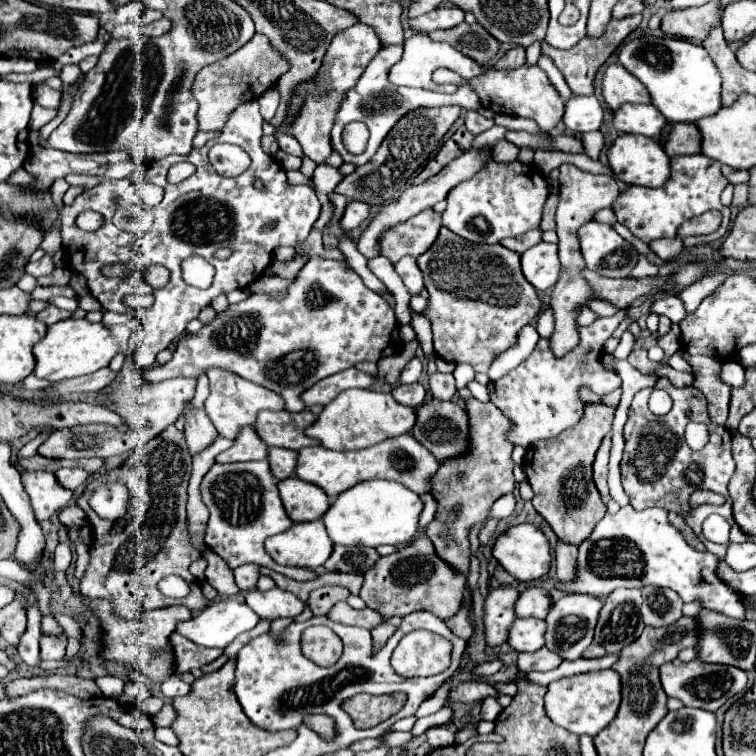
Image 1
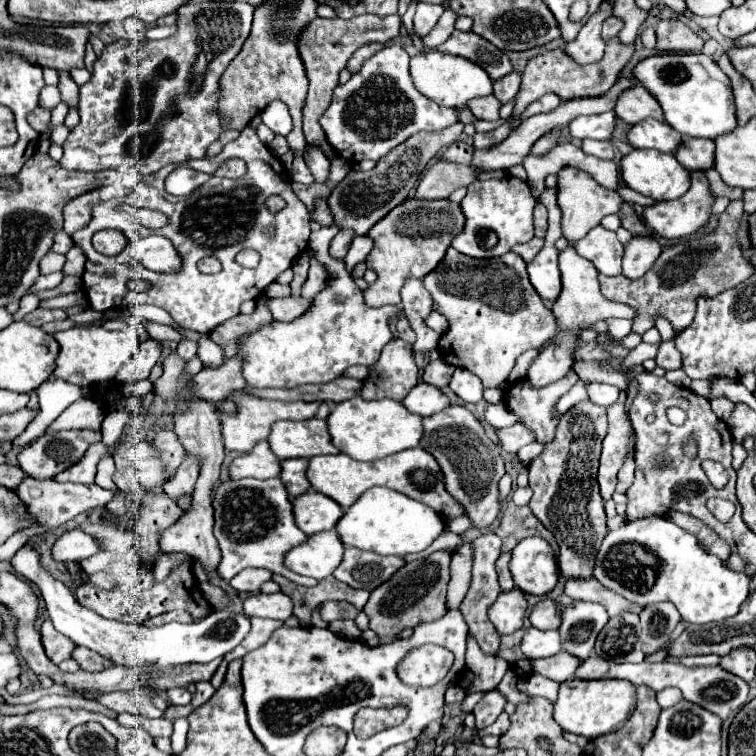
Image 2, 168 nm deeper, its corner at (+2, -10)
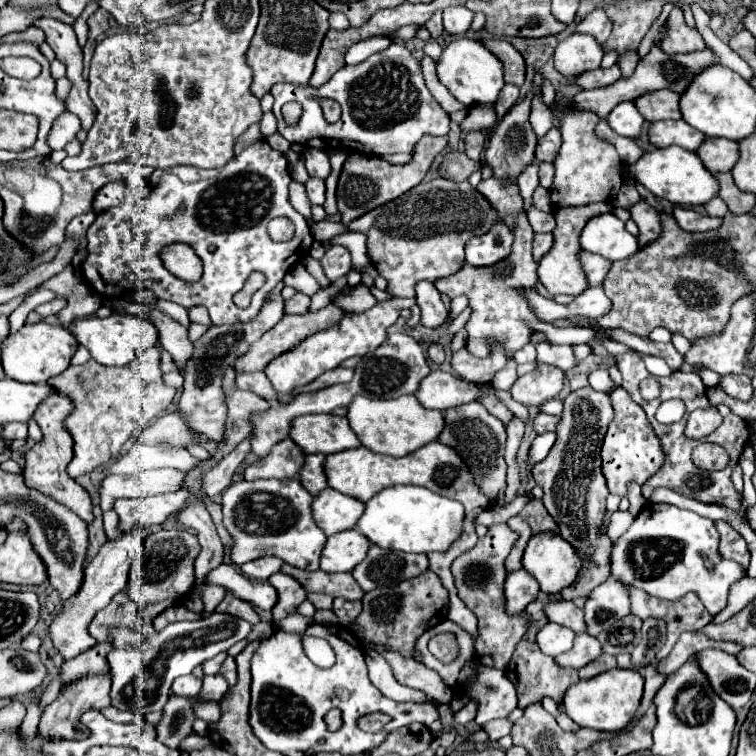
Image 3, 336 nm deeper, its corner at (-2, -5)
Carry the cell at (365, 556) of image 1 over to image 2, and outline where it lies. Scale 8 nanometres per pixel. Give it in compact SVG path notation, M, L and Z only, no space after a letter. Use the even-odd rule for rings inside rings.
M347 547L343 563L337 567L333 577L355 589L373 591L379 587L379 583L391 579L391 575L397 573L403 565L403 557L383 557L373 551Z

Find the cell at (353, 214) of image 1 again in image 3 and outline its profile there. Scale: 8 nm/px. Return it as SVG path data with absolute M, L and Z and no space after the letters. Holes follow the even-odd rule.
M331 244L325 252L325 256L321 258L321 266L323 266L325 276L333 282L351 270L351 254L345 246Z

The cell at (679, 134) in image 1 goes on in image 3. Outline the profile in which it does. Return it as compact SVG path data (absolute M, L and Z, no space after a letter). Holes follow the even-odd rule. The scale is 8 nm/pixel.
M705 138L697 156L709 172L729 172L739 158L737 142L727 138Z

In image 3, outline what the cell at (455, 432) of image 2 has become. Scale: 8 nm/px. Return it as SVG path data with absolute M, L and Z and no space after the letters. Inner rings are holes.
M477 400L463 404L463 406L447 408L447 410L443 410L443 416L445 416L445 428L441 430L437 440L443 442L445 446L451 446L453 450L457 450L457 454L463 458L463 462L467 462L467 468L471 470L479 490L483 490L483 494L487 494L495 506L503 506L505 488L507 488L507 482L505 482L507 434L505 434L503 422L499 418L495 418L493 414L489 414L487 408Z

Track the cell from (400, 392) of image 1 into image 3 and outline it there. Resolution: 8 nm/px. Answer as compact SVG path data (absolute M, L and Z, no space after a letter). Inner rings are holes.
M431 370L427 378L419 384L419 390L415 392L415 398L425 408L445 410L451 406L461 406L471 400L475 400L479 390L465 382L455 378L453 374L445 374L441 370Z

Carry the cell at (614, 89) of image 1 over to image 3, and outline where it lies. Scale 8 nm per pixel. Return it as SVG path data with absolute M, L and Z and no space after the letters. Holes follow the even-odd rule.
M655 90L651 94L645 94L643 98L635 98L633 102L635 102L639 114L643 114L643 118L647 122L681 118L679 94L675 94L673 90Z

